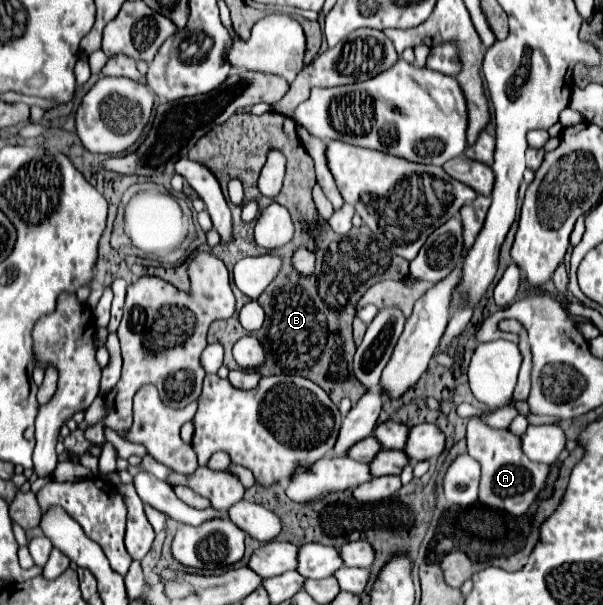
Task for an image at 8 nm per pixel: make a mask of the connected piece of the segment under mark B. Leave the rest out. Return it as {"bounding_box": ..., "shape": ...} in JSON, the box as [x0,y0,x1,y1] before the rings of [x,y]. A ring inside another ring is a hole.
{"bounding_box":[188,112,408,404],"shape":[[[236,112],[224,124],[202,136],[190,148],[188,158],[204,164],[218,178],[220,186],[226,186],[230,178],[240,178],[246,192],[244,202],[254,200],[260,208],[266,208],[270,202],[278,202],[292,214],[296,226],[294,238],[286,246],[272,252],[282,258],[282,268],[258,298],[258,304],[266,312],[266,322],[256,332],[268,356],[266,366],[262,366],[262,374],[298,374],[316,382],[334,404],[340,404],[342,398],[350,398],[352,404],[356,404],[356,400],[360,400],[366,392],[366,388],[350,372],[350,362],[356,350],[352,340],[356,302],[368,286],[380,280],[408,278],[408,262],[388,254],[376,242],[376,236],[368,232],[368,226],[352,228],[348,236],[340,236],[332,232],[330,224],[318,216],[312,200],[312,186],[316,182],[314,164],[298,140],[294,120],[288,116],[280,116],[278,112],[266,112],[262,116],[252,112]],[[270,150],[280,150],[286,156],[286,176],[276,198],[262,196],[256,186]],[[298,246],[316,248],[316,272],[312,280],[306,282],[300,280],[290,266],[292,252]]]}

